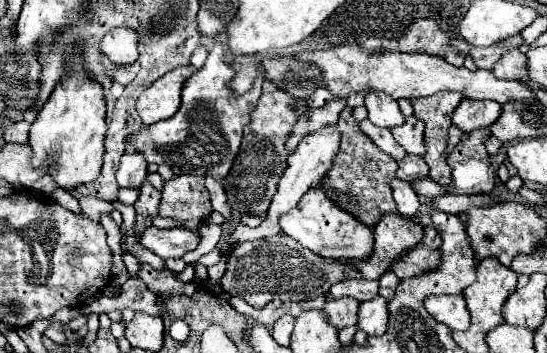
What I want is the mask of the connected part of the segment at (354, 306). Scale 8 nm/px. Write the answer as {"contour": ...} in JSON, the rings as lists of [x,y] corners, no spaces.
{"contour":[[[330,298],[328,306],[324,306],[324,312],[328,314],[328,320],[340,330],[346,326],[354,326],[358,318],[358,306],[360,302],[356,298]]]}

